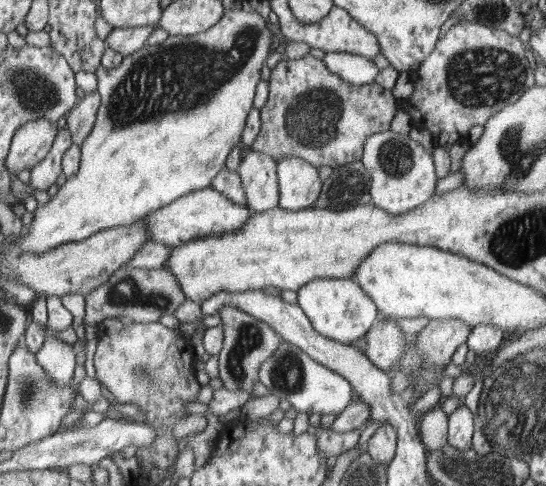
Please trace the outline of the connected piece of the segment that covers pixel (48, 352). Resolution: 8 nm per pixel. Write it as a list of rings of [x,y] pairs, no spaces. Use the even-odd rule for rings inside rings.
[[[46,335],[44,345],[38,350],[36,357],[39,365],[56,384],[64,386],[73,379],[77,365],[73,344]]]

